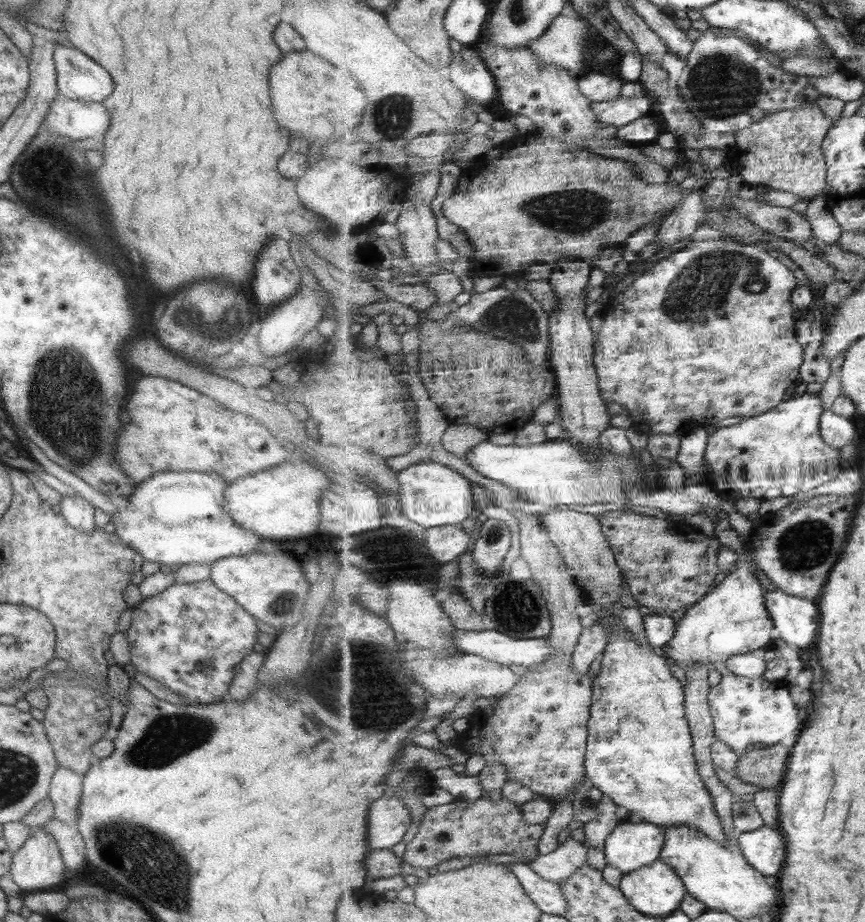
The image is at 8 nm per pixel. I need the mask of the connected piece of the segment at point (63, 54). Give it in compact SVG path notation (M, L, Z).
M56 44L52 59L56 88L67 98L99 102L113 90L109 74L75 47Z

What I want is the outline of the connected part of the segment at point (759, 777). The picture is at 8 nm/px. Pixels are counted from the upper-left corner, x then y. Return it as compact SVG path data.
M789 738L779 744L755 748L738 758L734 776L765 789L779 789L788 775L788 760L796 739Z

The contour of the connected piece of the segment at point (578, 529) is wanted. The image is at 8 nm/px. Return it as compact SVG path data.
M553 509L537 515L551 540L557 548L560 548L560 553L568 564L569 572L578 580L578 584L582 586L586 594L593 589L601 589L611 602L620 602L624 587L622 586L623 574L611 543L601 529L600 516L572 509Z

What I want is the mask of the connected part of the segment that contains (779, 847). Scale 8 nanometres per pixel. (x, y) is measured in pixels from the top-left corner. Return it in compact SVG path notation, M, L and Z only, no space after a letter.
M763 826L740 833L739 852L765 876L775 876L784 867L788 854L786 840L778 827Z

